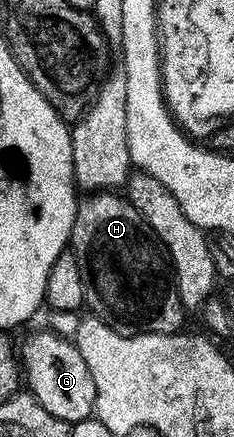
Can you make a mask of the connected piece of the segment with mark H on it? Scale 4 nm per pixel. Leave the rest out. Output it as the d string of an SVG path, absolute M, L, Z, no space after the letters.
M95 192L84 198L87 199L84 202L82 199L75 207L69 248L77 256L77 264L81 268L86 309L125 336L180 333L184 329L185 311L177 292L175 269L171 267L171 258L153 228L145 224L141 212L137 212L122 193Z

